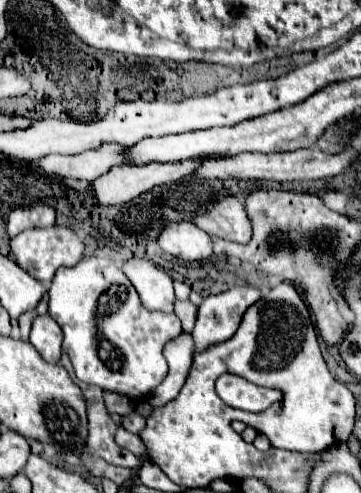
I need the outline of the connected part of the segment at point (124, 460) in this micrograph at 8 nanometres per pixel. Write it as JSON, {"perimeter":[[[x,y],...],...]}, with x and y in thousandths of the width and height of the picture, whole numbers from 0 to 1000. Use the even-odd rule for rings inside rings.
{"perimeter":[[[213,775],[235,799],[241,811],[241,844],[247,844],[247,884],[241,905],[296,933],[313,945],[352,945],[352,949],[391,949],[391,929],[380,929],[368,917],[335,909],[319,897],[324,860],[307,852],[307,840],[291,828],[285,815],[285,791],[274,783],[247,783],[235,775]]]}

